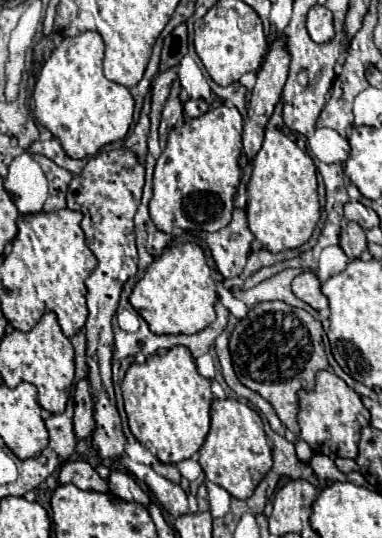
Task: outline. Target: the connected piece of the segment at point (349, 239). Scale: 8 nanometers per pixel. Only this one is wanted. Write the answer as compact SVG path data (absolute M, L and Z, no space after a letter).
M342 220L342 232L340 232L340 248L346 252L350 260L360 258L360 254L366 250L366 236L364 230L350 220Z

